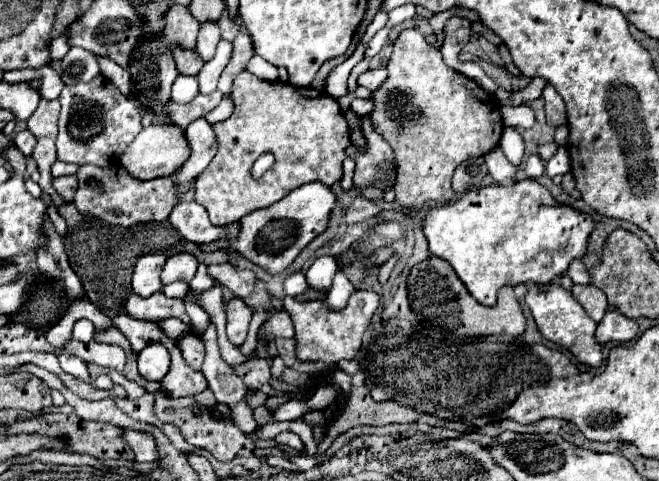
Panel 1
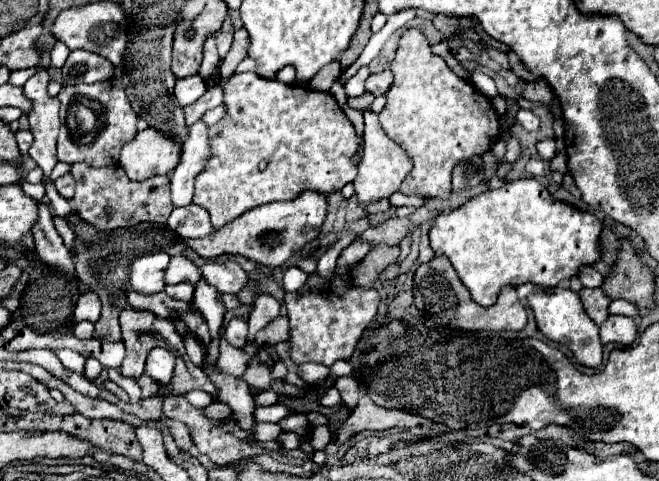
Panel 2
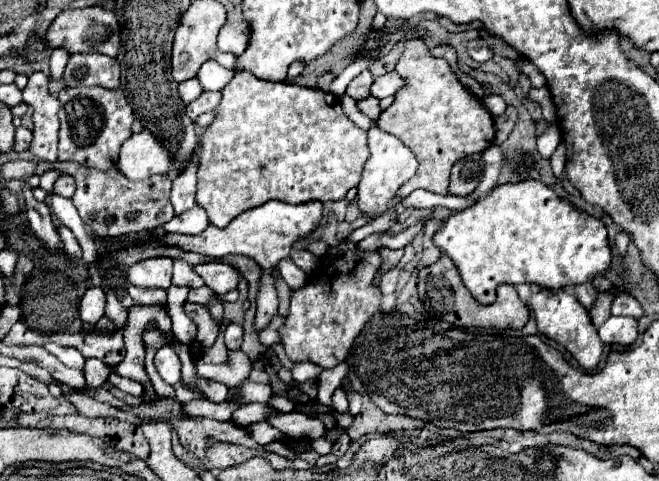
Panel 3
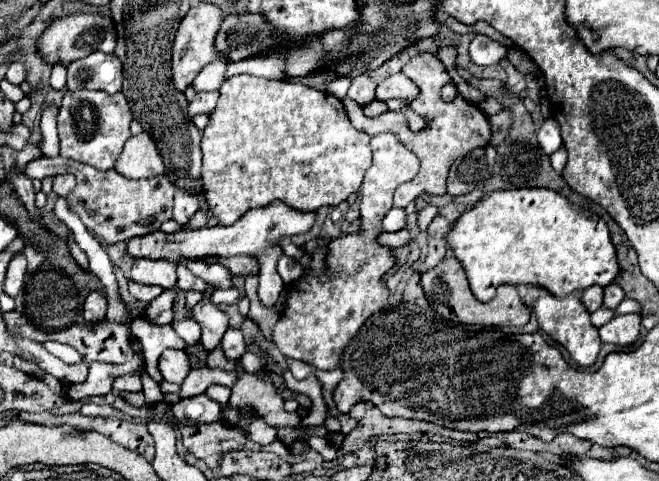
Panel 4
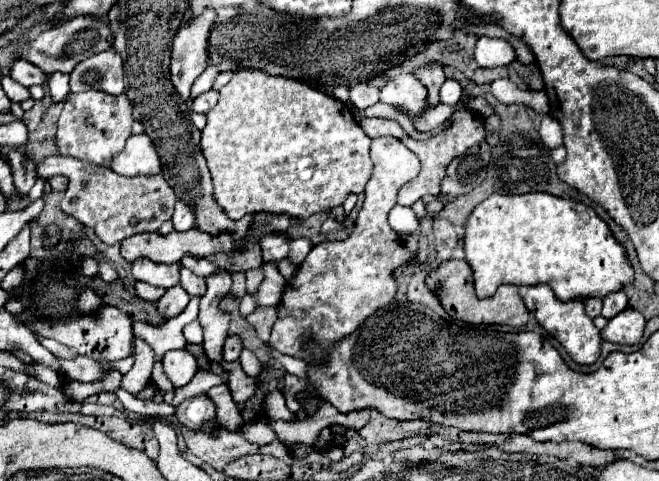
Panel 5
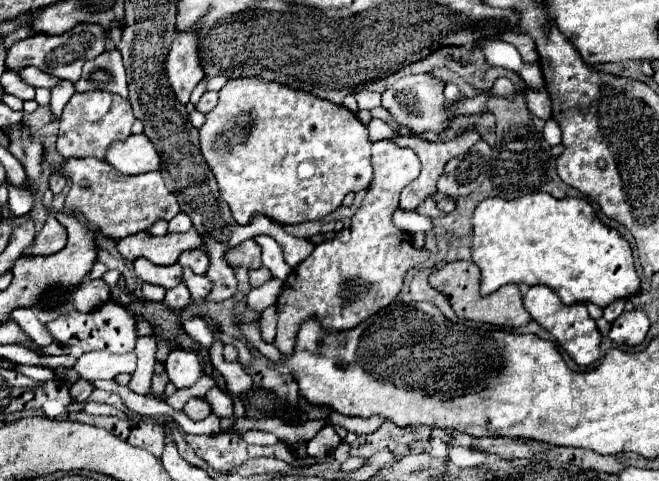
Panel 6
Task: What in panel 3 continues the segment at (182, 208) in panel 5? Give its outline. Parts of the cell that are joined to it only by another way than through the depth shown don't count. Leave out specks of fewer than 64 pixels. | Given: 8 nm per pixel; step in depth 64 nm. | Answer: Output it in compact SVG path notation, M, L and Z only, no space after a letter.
M192 164L192 168L184 172L184 176L174 178L172 204L174 204L176 216L196 206L196 170L198 170L198 164Z

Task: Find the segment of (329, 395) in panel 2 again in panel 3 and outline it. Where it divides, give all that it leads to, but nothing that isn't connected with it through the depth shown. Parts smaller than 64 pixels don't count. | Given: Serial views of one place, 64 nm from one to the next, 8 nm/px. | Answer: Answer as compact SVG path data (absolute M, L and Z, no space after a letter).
M342 386L336 388L336 392L332 396L332 402L334 402L338 412L348 412L348 398L346 398L346 390Z

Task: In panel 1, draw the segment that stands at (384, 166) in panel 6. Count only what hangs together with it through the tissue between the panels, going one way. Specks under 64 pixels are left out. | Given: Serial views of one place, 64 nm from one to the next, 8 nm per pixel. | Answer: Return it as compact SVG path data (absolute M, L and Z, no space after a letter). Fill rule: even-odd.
M370 116L362 118L362 128L366 132L366 152L356 158L356 170L354 170L354 186L358 190L364 190L368 186L386 190L396 184L398 164L392 146L374 130ZM384 164L388 164L390 172L380 170ZM356 290L352 292L348 304L344 310L332 310L322 300L306 300L300 302L292 296L284 298L284 308L290 314L296 330L296 358L302 362L324 362L326 366L348 358L352 360L360 348L362 336L380 304L380 296L376 292L368 290Z

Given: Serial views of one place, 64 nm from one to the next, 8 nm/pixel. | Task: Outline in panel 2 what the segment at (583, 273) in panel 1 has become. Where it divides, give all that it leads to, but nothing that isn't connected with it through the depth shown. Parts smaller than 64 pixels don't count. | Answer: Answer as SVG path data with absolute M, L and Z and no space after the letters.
M582 268L582 272L580 272L578 278L582 280L582 284L584 284L586 288L600 288L602 282L604 282L602 274L596 272L594 268Z

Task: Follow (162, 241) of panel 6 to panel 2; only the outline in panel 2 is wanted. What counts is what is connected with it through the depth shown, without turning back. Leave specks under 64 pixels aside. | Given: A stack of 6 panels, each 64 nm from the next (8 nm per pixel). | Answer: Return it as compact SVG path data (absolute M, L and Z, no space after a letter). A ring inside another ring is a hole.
M304 192L304 196L290 202L272 202L248 210L236 220L228 222L226 226L214 230L210 236L186 240L186 244L198 256L204 258L218 258L222 254L240 254L254 260L260 266L278 268L286 264L286 260L296 250L300 250L304 244L312 242L318 236L320 226L326 218L326 206L328 206L326 196L320 196L318 192ZM262 294L256 298L254 302L254 310L250 316L250 330L248 330L248 340L254 342L254 336L260 328L264 328L268 322L272 322L280 312L280 302L276 302L276 298L272 298L270 294Z

